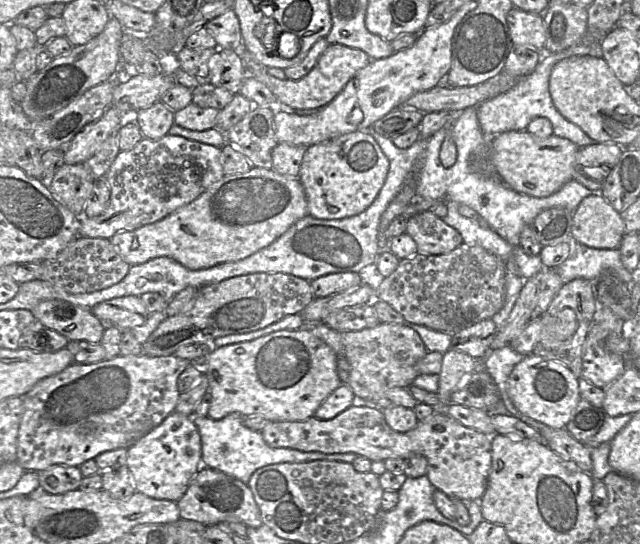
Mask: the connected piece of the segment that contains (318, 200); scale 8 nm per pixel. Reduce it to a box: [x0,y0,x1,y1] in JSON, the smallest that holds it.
[299,131,389,220]

